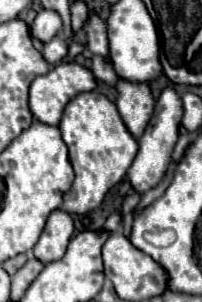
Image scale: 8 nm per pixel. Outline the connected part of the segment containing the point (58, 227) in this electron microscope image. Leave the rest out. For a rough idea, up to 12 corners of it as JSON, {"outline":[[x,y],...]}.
{"outline":[[54,210],[34,256],[44,264],[60,260],[74,234],[72,216]]}

